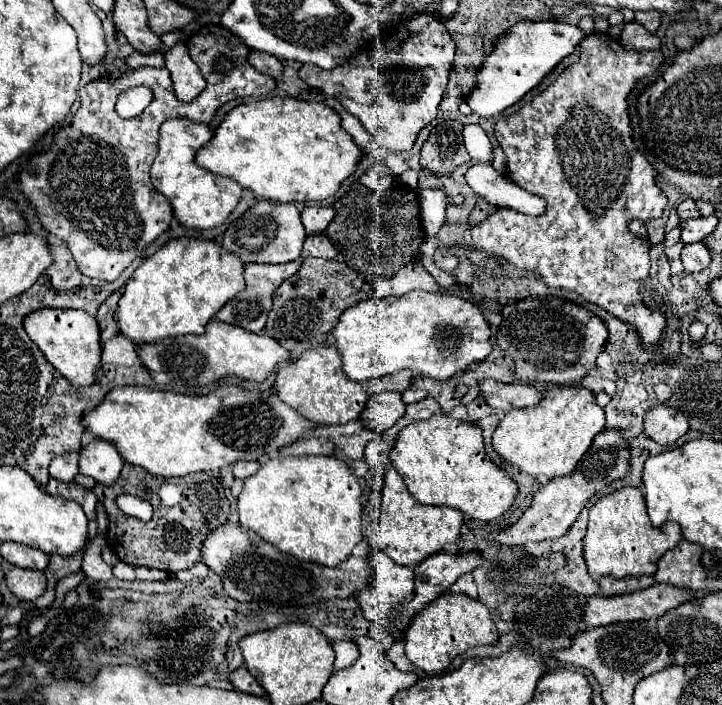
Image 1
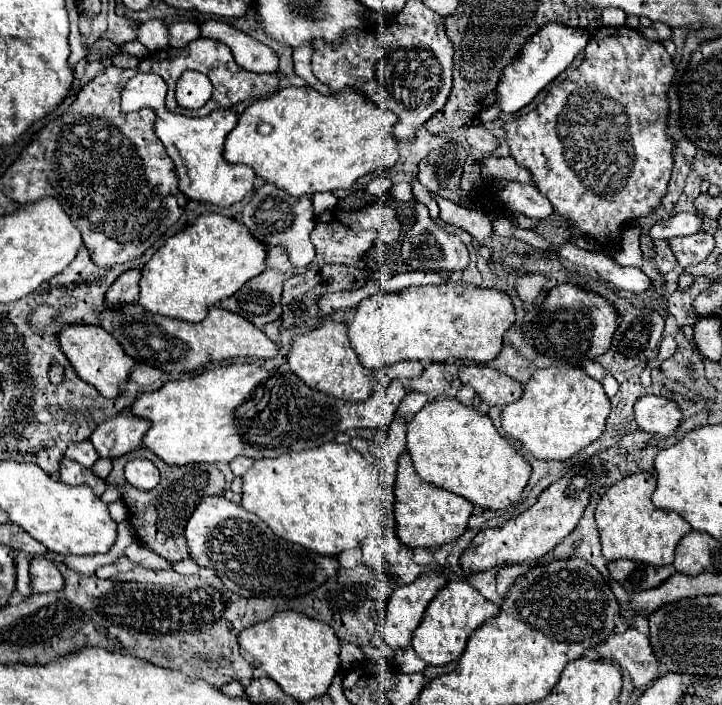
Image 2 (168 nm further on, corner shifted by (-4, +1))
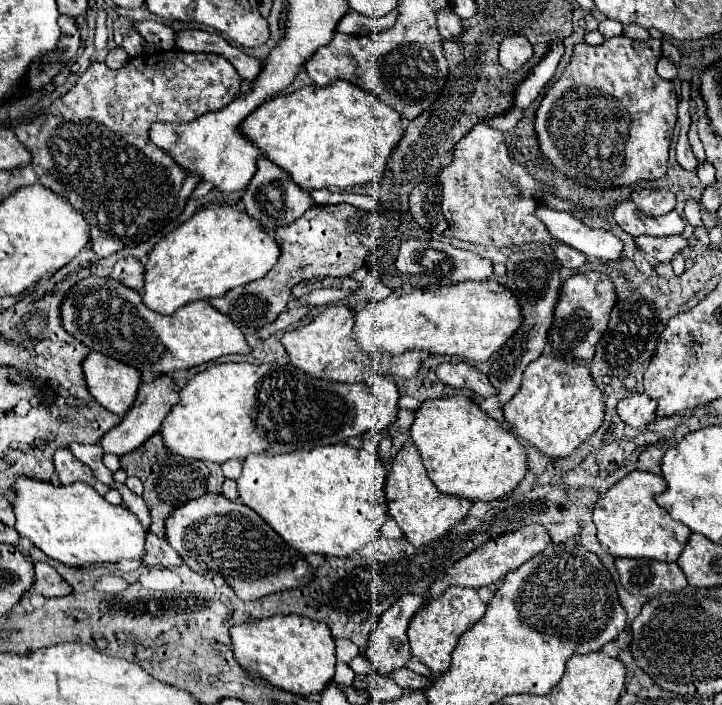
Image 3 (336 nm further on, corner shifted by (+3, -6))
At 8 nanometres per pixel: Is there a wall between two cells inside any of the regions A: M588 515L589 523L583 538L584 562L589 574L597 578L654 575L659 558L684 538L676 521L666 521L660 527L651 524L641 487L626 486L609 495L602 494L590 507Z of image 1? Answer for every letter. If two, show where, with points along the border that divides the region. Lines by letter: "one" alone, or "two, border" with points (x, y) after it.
A: one

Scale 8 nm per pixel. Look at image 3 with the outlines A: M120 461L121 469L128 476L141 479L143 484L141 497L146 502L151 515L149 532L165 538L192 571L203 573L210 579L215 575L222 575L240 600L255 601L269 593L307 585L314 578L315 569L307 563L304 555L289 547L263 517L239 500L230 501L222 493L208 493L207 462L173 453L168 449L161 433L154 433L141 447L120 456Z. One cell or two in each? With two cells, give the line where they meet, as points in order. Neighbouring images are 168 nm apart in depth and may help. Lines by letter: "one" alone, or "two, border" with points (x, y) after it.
A: two, border (206, 492), (178, 504), (167, 515), (164, 522), (165, 537)

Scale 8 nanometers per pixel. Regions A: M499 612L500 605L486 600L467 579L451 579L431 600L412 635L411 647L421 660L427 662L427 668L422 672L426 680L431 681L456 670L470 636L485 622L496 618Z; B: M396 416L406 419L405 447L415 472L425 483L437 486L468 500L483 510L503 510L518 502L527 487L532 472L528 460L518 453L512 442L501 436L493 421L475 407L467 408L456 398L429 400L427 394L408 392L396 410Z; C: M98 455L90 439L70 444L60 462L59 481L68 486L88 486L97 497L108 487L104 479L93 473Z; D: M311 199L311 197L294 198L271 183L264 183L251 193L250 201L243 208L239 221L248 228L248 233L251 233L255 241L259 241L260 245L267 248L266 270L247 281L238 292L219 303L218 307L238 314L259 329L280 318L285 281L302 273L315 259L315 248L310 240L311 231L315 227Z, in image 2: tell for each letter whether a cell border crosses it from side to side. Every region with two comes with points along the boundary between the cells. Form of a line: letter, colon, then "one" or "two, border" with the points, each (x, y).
A: two, border (458, 660), (454, 659), (438, 666), (427, 665)
B: two, border (429, 400), (418, 410), (407, 422)
C: two, border (64, 458), (68, 457), (85, 468), (92, 469)
D: two, border (267, 248), (281, 248), (293, 265), (303, 268)

